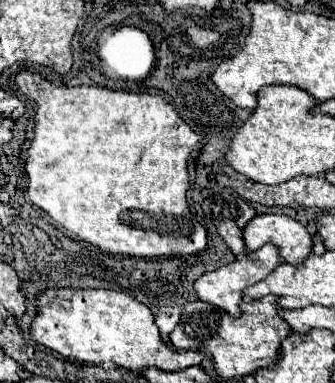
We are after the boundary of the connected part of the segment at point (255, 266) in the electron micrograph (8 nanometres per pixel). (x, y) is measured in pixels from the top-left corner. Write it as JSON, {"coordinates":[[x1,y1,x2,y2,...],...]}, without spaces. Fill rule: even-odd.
{"coordinates":[[263,245,261,249,253,251,253,253,247,253,245,257,239,257,237,261,229,263,229,265,223,265,221,269,215,269,211,273,205,273,203,277,199,277,195,281,195,291,199,295,201,301,207,301,215,307,221,307,225,309,227,313,231,313,233,317,241,315,241,303,243,303,243,293,245,293,245,287,265,279,279,263,281,263,281,255,277,251,277,247,273,245]]}

